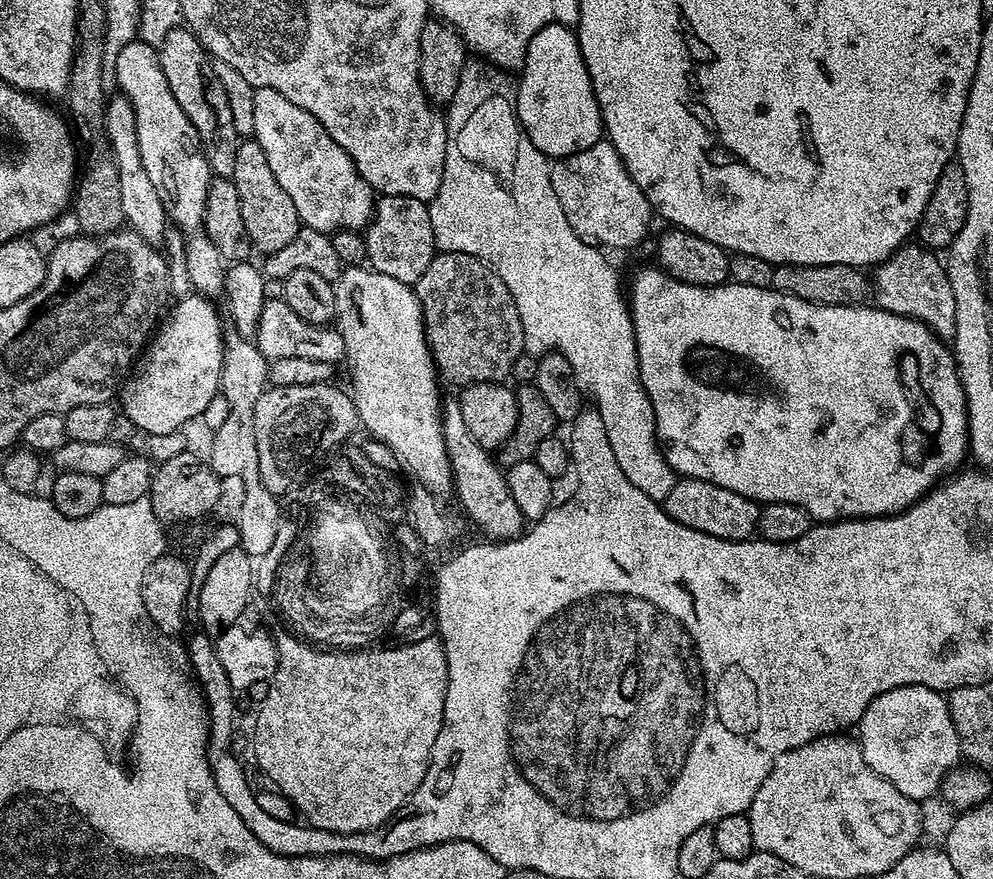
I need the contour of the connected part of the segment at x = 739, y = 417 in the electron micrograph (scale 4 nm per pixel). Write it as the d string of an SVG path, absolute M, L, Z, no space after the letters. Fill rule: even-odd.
M653 266L653 268L640 268L636 272L636 277L632 280L632 292L630 288L630 307L632 309L632 325L634 326L634 338L636 339L636 349L638 350L638 366L640 367L640 377L642 386L650 398L650 406L654 410L654 422L656 423L656 442L664 453L666 462L677 477L690 480L705 480L714 482L714 486L722 486L726 490L734 490L734 494L742 494L748 500L754 500L761 506L767 506L774 502L786 502L806 510L813 521L831 522L834 520L861 520L864 516L893 516L896 512L905 512L912 504L916 504L927 496L933 488L937 487L953 470L961 467L960 459L966 456L970 448L970 437L968 435L968 407L964 405L964 384L960 380L960 372L956 369L956 357L953 349L948 348L943 339L932 332L925 324L918 322L914 318L899 316L893 312L887 312L875 306L830 306L829 304L811 304L802 302L802 298L787 296L781 292L773 292L771 288L759 288L758 286L742 286L725 282L717 284L714 288L703 288L700 284L687 284L681 280L676 280L668 275L663 268ZM902 358L911 358L916 361L916 397L912 387L906 387L905 381L900 378L900 361Z

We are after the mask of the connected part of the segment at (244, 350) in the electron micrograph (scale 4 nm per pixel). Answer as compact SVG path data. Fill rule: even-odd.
M233 330L227 333L219 395L226 398L230 414L226 422L222 422L222 426L211 433L211 463L216 466L225 464L226 467L233 468L237 478L244 483L244 497L240 500L240 513L234 518L234 524L240 530L239 547L244 548L253 558L266 554L264 544L273 546L275 543L275 535L272 532L272 503L278 496L277 493L266 490L266 486L262 486L258 474L258 442L254 438L254 406L258 398L262 398L265 388L269 387L269 363L253 341L242 339Z

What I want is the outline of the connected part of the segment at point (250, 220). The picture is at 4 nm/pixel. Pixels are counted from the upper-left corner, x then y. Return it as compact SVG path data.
M255 138L241 139L238 158L234 162L234 174L230 178L238 190L242 222L246 222L246 234L253 249L260 254L282 250L282 246L287 246L300 232L302 225L298 210L294 210L294 202L290 202L290 194L278 186L278 178L274 178L270 162L266 162L266 154L262 154L262 146L258 146Z

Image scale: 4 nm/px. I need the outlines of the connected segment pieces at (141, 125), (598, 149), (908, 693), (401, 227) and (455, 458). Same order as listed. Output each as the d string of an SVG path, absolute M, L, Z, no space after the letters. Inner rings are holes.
M139 38L132 40L118 55L115 71L119 91L132 104L138 122L138 150L142 153L142 167L146 169L150 182L154 182L169 221L184 235L191 287L205 298L219 297L224 290L226 261L218 254L204 229L206 194L214 173L204 157L198 130L194 130L190 118L186 118L182 106L178 106L178 98L174 98L170 82L166 82L166 74L162 74L160 54L155 47Z
M607 140L552 164L551 186L578 238L599 248L628 248L648 232L654 213L649 199L631 178L616 148Z
M898 686L878 694L870 706L866 706L866 714L862 714L858 725L860 756L866 758L869 770L875 770L879 779L890 782L902 796L910 802L921 802L941 791L941 784L948 773L961 763L960 735L954 730L954 718L950 718L948 701L945 693L936 692L926 686Z
M380 196L372 209L372 220L363 233L368 251L367 263L373 272L398 278L398 282L414 286L437 254L434 226L430 226L427 203L409 196Z
M459 399L443 401L440 421L442 438L446 442L446 456L450 458L452 488L460 499L465 514L470 516L473 522L488 535L485 537L489 541L516 539L526 528L522 510L518 510L518 505L514 503L514 498L510 495L507 475L494 459L493 453L489 449L478 446L474 434L470 434L470 429L466 427Z

